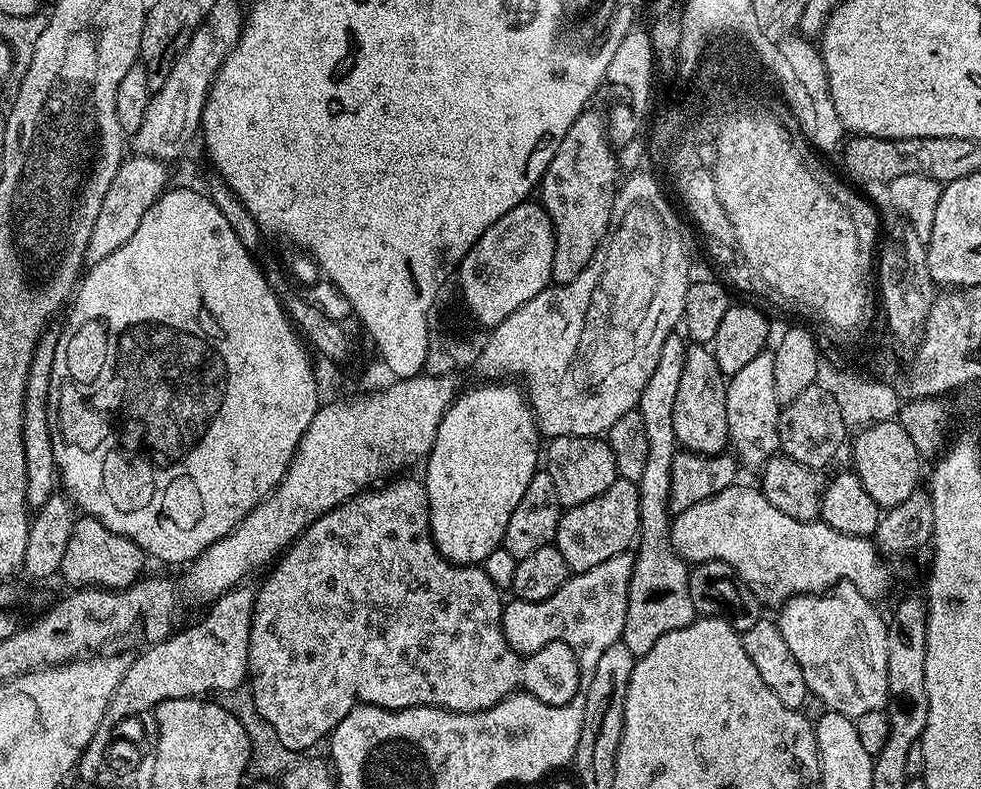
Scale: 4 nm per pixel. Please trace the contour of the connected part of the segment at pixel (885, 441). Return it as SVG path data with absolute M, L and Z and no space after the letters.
M885 418L855 433L852 444L851 467L856 477L866 486L866 494L874 498L881 509L887 510L898 506L898 502L910 498L918 490L920 480L920 451L910 442L910 434L895 419Z

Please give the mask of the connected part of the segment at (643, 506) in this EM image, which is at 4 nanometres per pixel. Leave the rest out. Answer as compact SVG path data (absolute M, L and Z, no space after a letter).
M680 334L670 335L666 342L662 342L658 366L654 366L654 374L650 374L650 382L646 382L646 390L642 390L638 405L646 426L646 443L650 446L650 454L646 454L646 470L642 470L642 478L638 481L640 535L634 552L632 577L628 583L626 623L621 636L621 643L637 658L644 656L646 650L650 650L650 646L662 638L662 634L670 634L670 630L682 630L682 626L691 624L698 616L690 599L689 565L672 549L668 507L670 466L678 451L674 434L674 398L678 395L688 349L685 337Z

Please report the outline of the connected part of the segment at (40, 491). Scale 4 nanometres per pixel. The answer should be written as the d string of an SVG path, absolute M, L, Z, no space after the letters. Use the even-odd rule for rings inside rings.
M49 330L42 334L30 362L30 374L26 378L26 394L22 412L22 450L26 450L26 498L29 509L44 505L58 488L58 473L54 462L54 442L50 438L50 370L54 370L54 350L58 346L59 331Z

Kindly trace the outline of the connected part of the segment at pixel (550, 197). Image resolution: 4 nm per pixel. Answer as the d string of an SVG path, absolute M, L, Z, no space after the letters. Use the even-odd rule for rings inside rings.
M592 111L581 112L574 122L574 126L570 126L570 130L566 130L566 138L562 138L550 166L546 166L544 176L538 185L538 203L546 210L554 230L552 284L574 282L574 278L578 278L578 274L582 274L582 270L586 270L590 258L594 258L594 250L598 250L598 246L604 235L608 233L610 226L610 214L618 191L618 179L616 180L616 155L618 152L609 141L605 113Z

